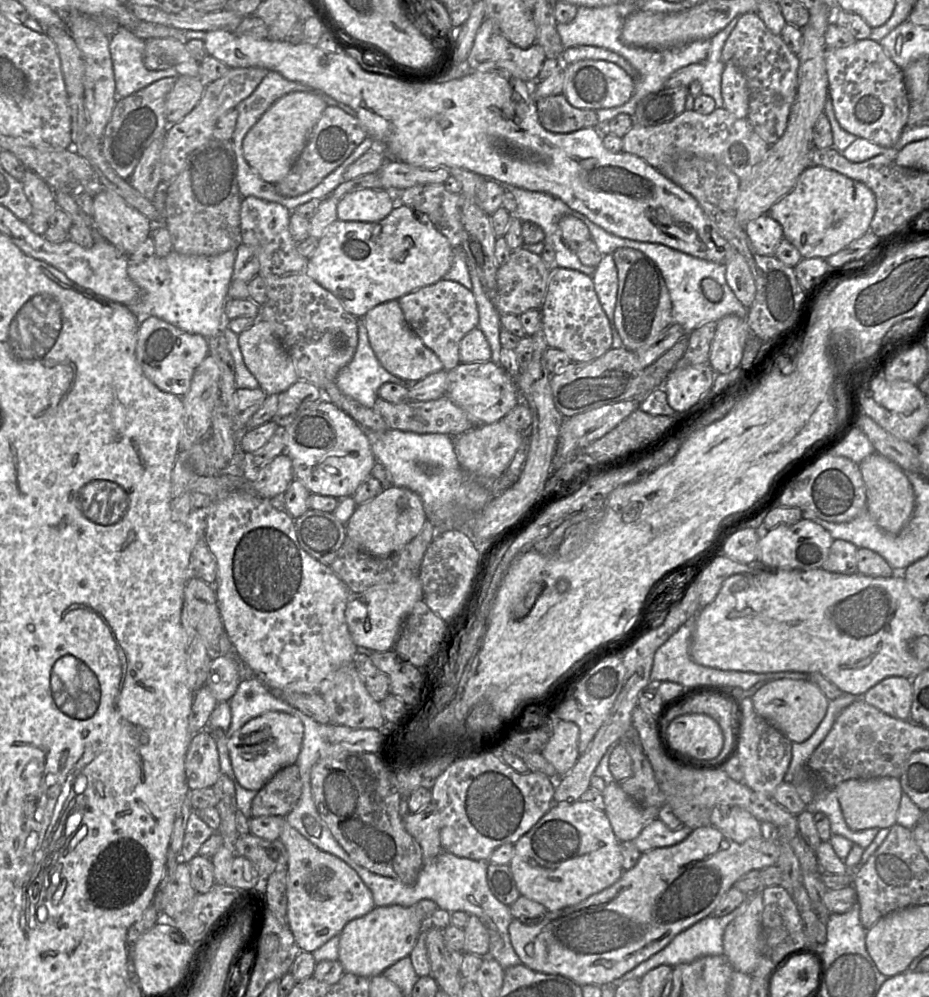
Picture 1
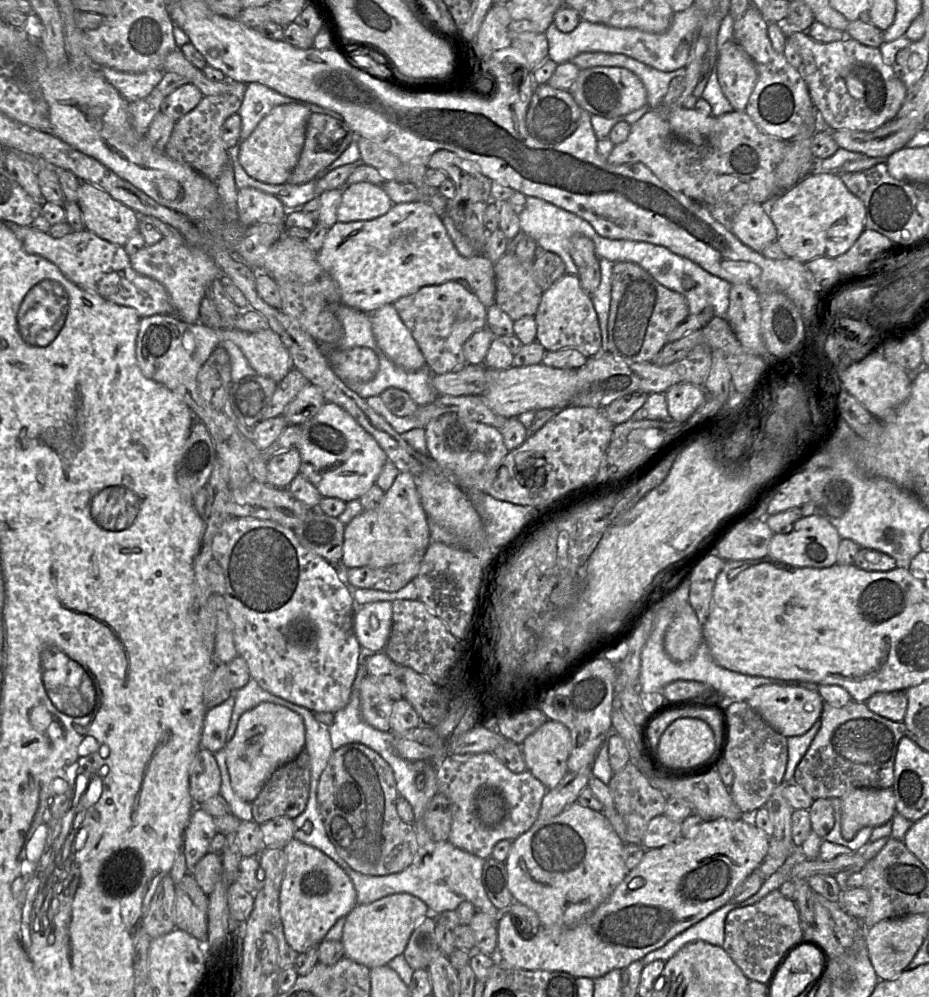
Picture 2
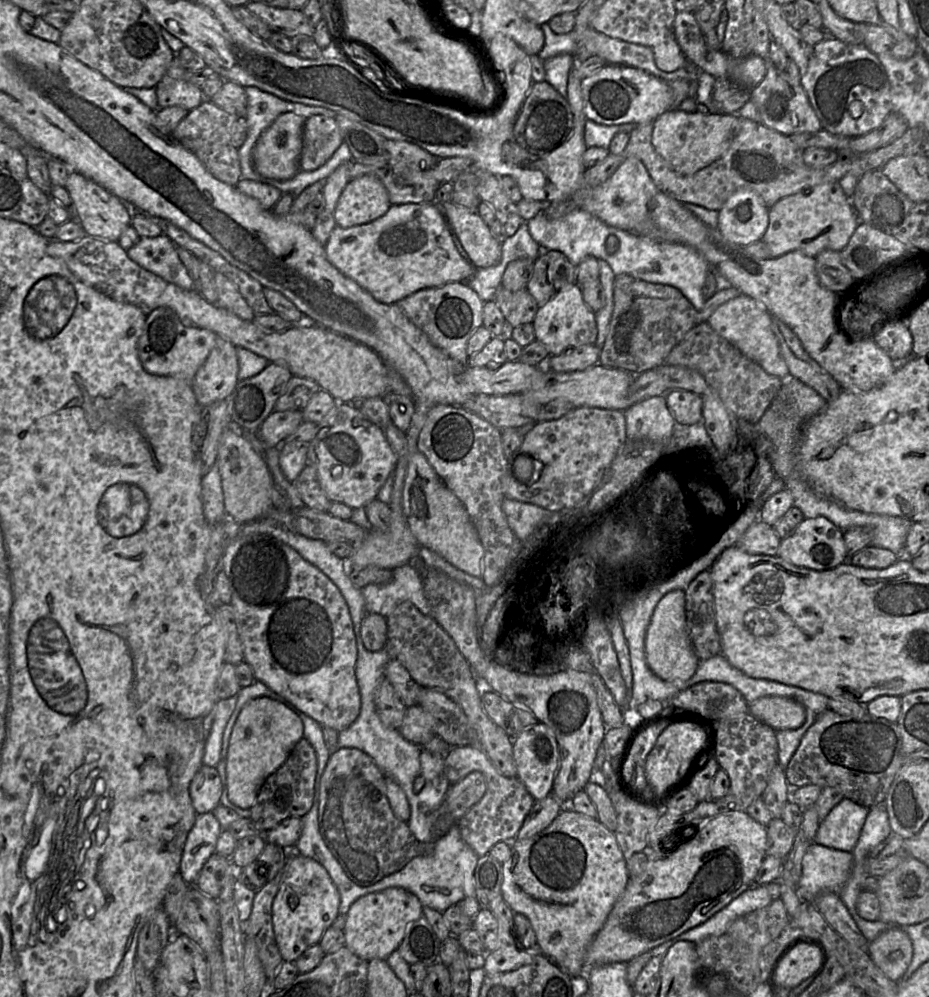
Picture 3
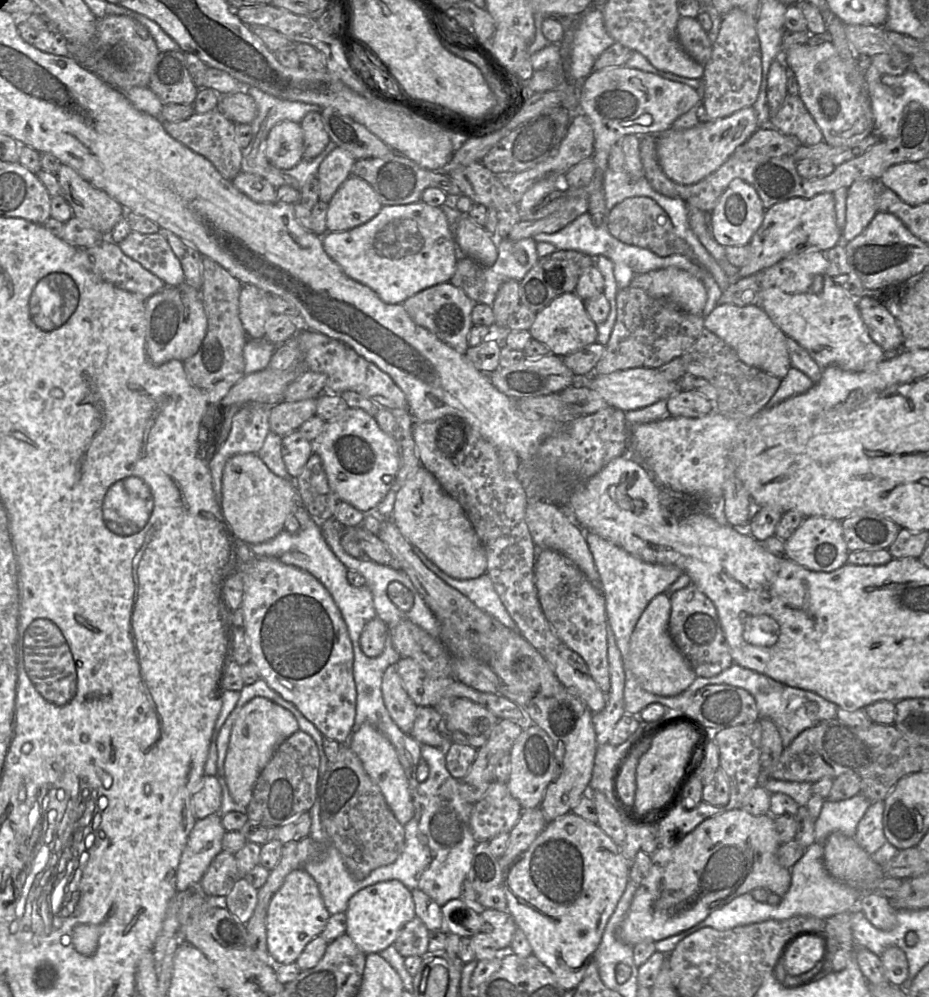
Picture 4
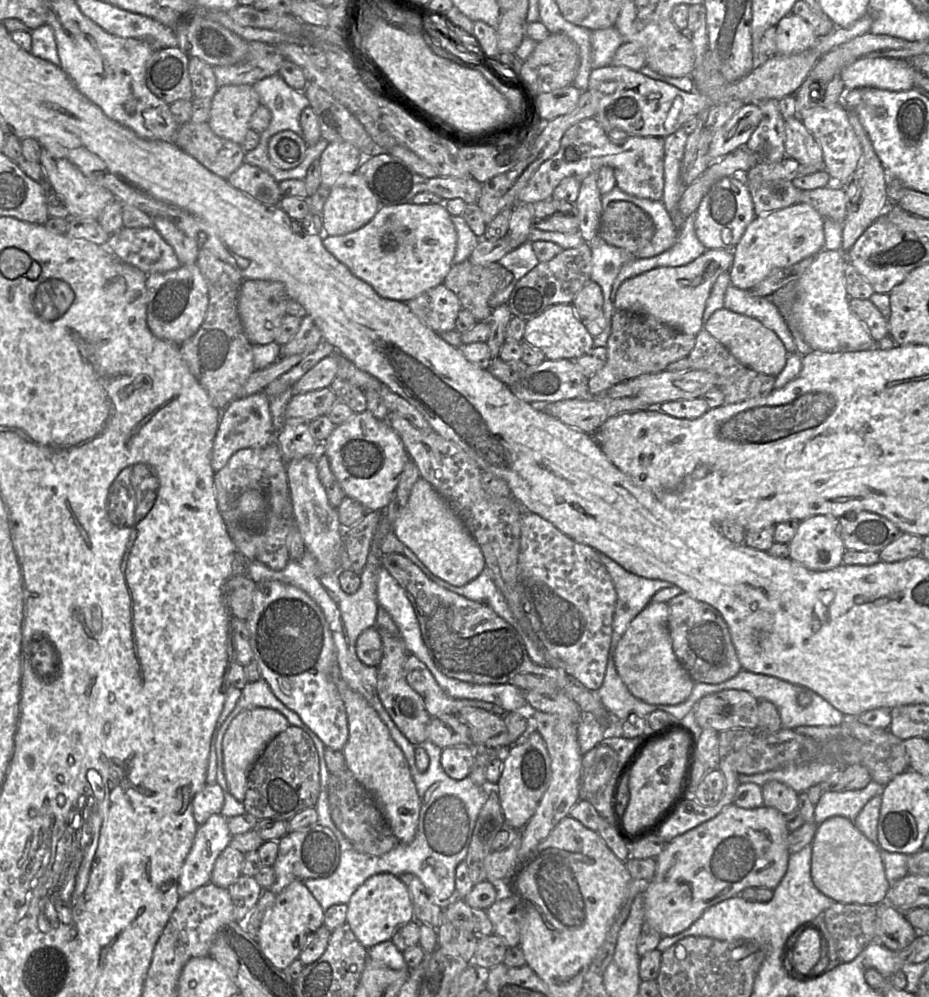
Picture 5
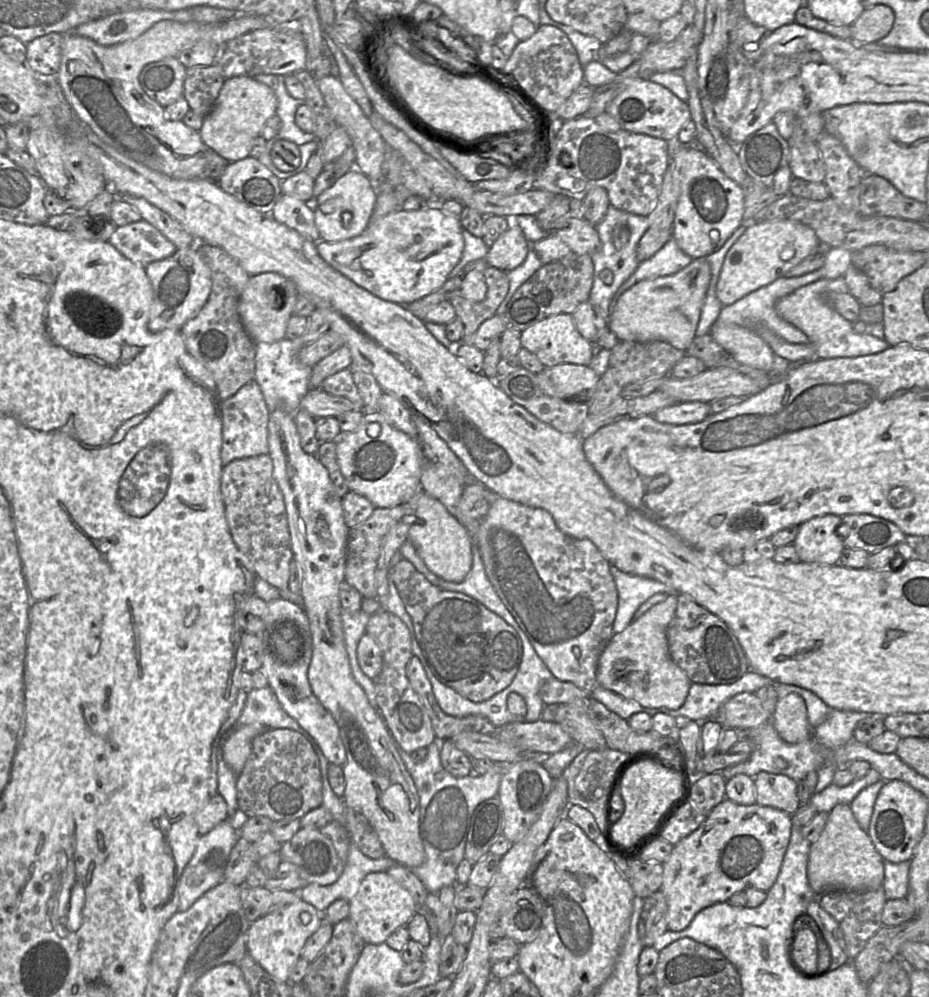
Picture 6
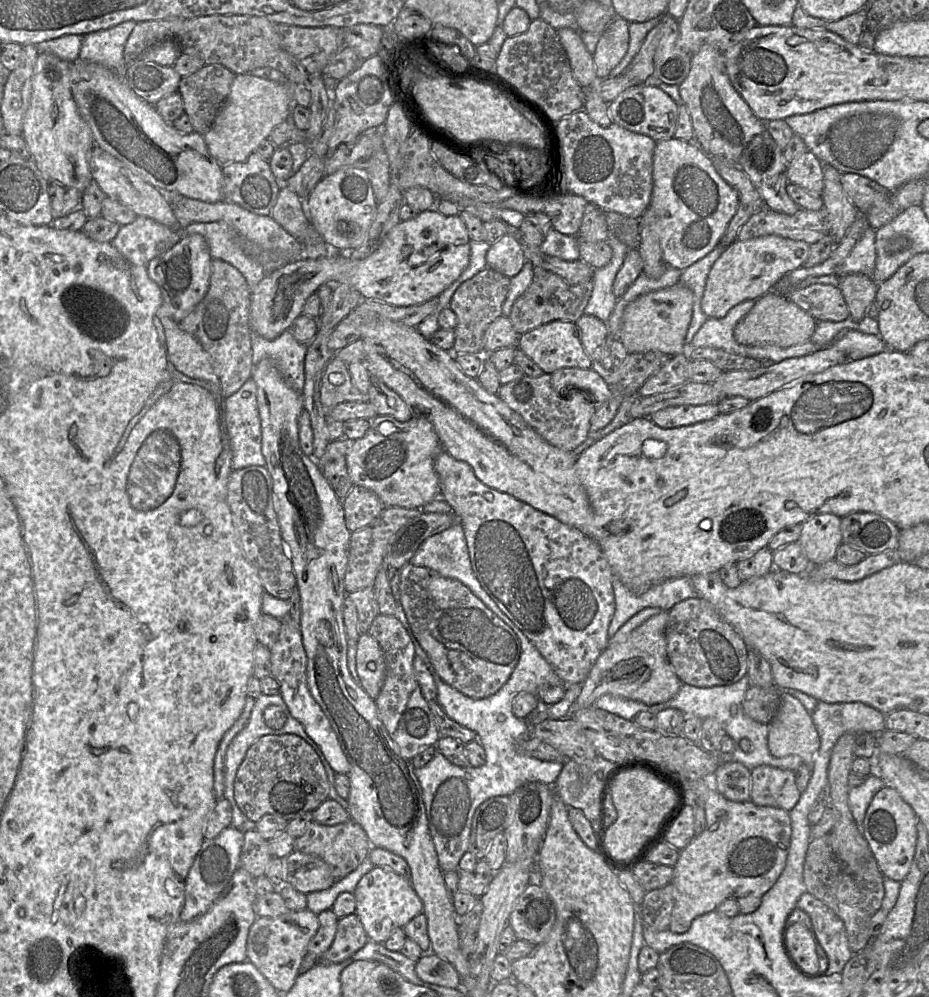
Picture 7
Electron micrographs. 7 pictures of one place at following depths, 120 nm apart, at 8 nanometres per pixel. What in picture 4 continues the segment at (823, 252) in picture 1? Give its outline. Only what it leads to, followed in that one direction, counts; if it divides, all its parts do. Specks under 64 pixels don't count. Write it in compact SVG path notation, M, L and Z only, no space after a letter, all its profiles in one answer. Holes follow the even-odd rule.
M824 192L812 198L793 197L779 202L766 210L763 222L749 242L750 257L745 265L739 268L739 277L755 275L782 259L802 252L823 252L842 243L842 231L838 228L835 214L834 193Z

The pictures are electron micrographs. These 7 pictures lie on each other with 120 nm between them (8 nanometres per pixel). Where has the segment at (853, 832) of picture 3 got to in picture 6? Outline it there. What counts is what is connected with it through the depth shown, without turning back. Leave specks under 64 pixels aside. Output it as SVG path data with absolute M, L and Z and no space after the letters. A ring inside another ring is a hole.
M873 768L867 772L862 778L854 780L847 786L839 787L831 783L825 789L817 794L813 794L810 799L817 813L829 813L838 804L848 804L855 799L855 797L866 787L875 784L881 778L878 771Z

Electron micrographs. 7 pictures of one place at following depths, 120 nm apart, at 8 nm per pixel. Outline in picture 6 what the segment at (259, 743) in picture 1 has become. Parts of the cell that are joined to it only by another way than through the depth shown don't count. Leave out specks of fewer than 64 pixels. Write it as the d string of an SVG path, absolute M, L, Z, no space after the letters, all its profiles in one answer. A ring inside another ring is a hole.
M260 724L245 725L237 730L231 729L222 745L222 754L230 768L239 775L243 770L252 749L252 741L266 729Z

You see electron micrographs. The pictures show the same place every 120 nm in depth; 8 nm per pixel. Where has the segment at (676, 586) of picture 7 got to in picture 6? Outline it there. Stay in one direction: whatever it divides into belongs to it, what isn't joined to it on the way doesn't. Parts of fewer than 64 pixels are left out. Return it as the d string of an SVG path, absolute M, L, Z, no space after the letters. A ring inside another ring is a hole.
M610 565L614 579L618 605L613 623L614 634L622 632L632 621L640 618L654 605L663 602L669 595L678 593L659 581L625 573Z

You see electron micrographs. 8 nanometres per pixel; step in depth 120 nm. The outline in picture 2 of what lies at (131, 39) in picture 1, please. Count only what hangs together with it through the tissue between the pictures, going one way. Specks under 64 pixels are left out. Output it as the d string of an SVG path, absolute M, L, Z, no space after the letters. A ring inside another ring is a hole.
M101 67L104 78L127 102L147 97L164 76L163 70L148 70L142 73L126 73L109 67Z

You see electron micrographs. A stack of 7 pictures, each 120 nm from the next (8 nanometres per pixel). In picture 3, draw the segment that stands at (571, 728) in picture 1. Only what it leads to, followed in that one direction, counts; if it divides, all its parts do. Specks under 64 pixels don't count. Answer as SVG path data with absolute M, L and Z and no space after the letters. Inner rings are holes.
M538 722L524 729L513 739L513 758L518 778L535 801L547 797L552 792L553 781L560 764L560 752L555 734L547 725Z

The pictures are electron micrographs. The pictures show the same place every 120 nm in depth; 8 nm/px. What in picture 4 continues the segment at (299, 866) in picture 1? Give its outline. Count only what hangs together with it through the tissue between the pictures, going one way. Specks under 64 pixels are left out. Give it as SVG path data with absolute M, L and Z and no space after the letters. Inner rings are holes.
M304 869L291 871L270 900L266 913L267 949L275 965L296 962L306 945L321 935L330 917L315 879Z

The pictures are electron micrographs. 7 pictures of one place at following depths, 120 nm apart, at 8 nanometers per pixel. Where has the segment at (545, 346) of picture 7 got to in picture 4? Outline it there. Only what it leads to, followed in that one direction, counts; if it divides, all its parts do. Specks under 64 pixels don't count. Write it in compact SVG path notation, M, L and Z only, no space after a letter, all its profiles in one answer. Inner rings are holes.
M575 292L564 293L536 313L529 329L531 337L546 345L550 354L564 357L597 340L597 326L585 310L584 301Z

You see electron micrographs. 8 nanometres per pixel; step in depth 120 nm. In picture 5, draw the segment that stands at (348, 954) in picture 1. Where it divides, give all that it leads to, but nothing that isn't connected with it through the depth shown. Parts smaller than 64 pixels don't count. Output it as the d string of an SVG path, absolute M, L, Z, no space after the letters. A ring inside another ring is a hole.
M391 873L369 877L354 892L347 905L346 923L366 949L390 940L400 926L414 920L411 894L399 877Z

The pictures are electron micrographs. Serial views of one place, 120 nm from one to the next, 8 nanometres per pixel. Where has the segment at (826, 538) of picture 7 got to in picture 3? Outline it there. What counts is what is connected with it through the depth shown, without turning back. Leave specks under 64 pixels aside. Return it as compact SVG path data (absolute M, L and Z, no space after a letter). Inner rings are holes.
M823 516L804 518L788 537L781 540L777 556L795 566L816 571L835 568L847 561L843 531Z

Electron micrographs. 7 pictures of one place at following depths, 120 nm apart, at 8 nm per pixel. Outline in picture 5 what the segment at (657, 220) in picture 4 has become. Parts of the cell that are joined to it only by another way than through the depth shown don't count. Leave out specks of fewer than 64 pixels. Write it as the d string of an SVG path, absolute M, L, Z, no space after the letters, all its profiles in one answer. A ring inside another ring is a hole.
M615 201L603 211L598 234L609 245L636 253L652 240L655 225L651 216L639 206Z

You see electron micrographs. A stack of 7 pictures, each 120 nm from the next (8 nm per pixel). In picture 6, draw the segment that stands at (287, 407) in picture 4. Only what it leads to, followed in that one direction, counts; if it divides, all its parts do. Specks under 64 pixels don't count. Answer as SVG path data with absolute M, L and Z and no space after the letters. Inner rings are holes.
M310 388L300 402L300 408L314 418L337 417L356 410L356 405L345 397L327 393L322 388Z

